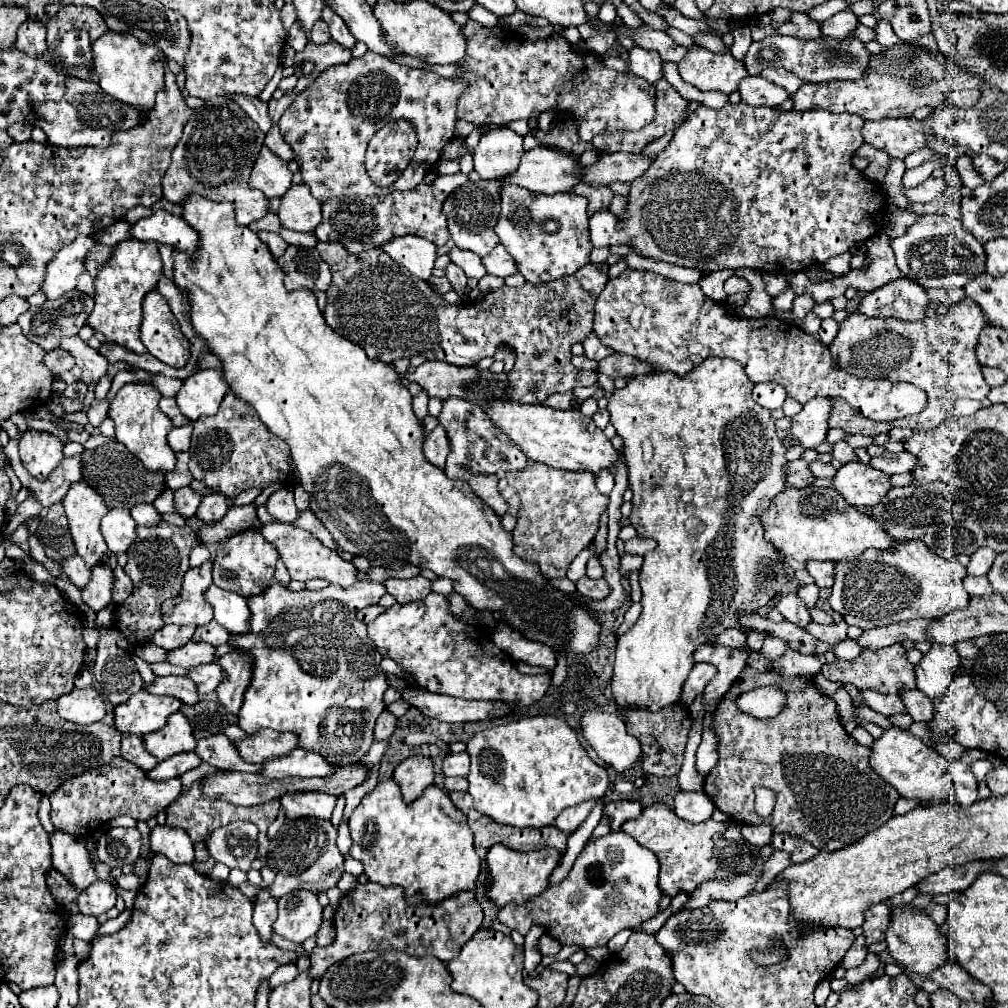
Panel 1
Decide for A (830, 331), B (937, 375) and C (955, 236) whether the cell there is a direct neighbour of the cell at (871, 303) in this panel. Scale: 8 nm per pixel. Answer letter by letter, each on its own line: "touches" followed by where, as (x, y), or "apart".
A: apart
B: touches (889, 316)
C: touches (914, 281)

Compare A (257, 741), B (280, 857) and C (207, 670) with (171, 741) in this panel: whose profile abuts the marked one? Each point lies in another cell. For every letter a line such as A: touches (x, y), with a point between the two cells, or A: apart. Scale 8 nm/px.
A: apart
B: apart
C: apart

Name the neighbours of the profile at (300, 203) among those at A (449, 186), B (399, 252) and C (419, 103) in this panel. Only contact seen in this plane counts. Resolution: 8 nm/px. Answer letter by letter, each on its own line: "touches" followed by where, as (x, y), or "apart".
A: touches (321, 218)
B: apart
C: touches (311, 192)

